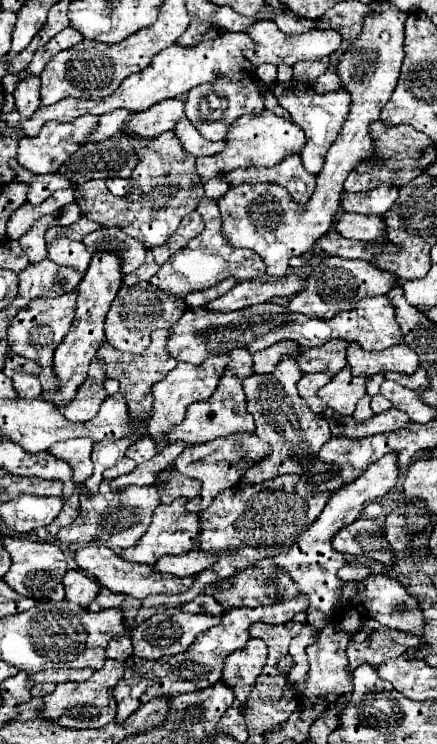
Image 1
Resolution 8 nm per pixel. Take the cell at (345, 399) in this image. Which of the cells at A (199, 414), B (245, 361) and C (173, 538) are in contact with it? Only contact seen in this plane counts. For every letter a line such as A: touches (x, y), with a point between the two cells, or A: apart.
A: apart
B: apart
C: apart

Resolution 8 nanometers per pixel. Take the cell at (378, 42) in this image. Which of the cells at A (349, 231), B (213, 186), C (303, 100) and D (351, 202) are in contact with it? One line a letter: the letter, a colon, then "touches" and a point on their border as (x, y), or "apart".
A: touches (334, 219)
B: touches (225, 194)
C: touches (339, 130)
D: touches (340, 200)

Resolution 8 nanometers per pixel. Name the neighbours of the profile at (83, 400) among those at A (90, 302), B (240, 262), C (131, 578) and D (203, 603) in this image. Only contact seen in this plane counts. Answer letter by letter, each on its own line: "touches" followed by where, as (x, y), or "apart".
A: touches (81, 384)
B: apart
C: apart
D: apart

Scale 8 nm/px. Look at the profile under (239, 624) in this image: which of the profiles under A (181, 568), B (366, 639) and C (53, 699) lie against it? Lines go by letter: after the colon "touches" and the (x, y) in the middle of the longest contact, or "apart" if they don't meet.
A: apart
B: apart
C: touches (113, 691)

